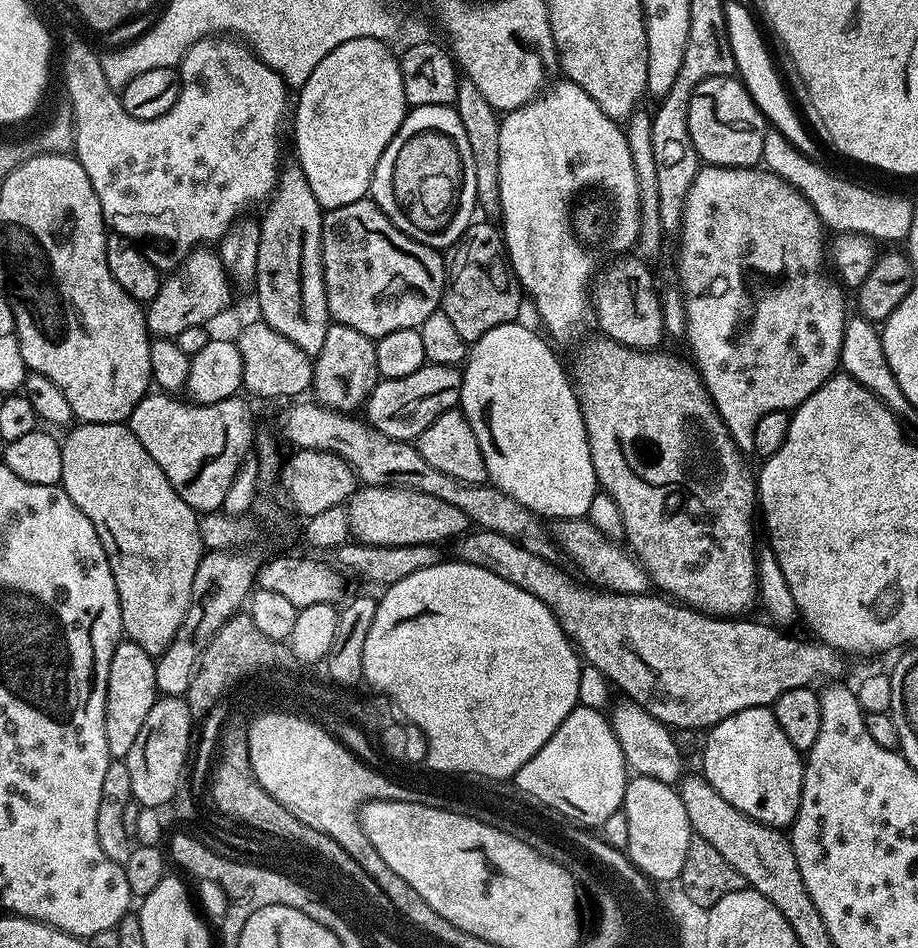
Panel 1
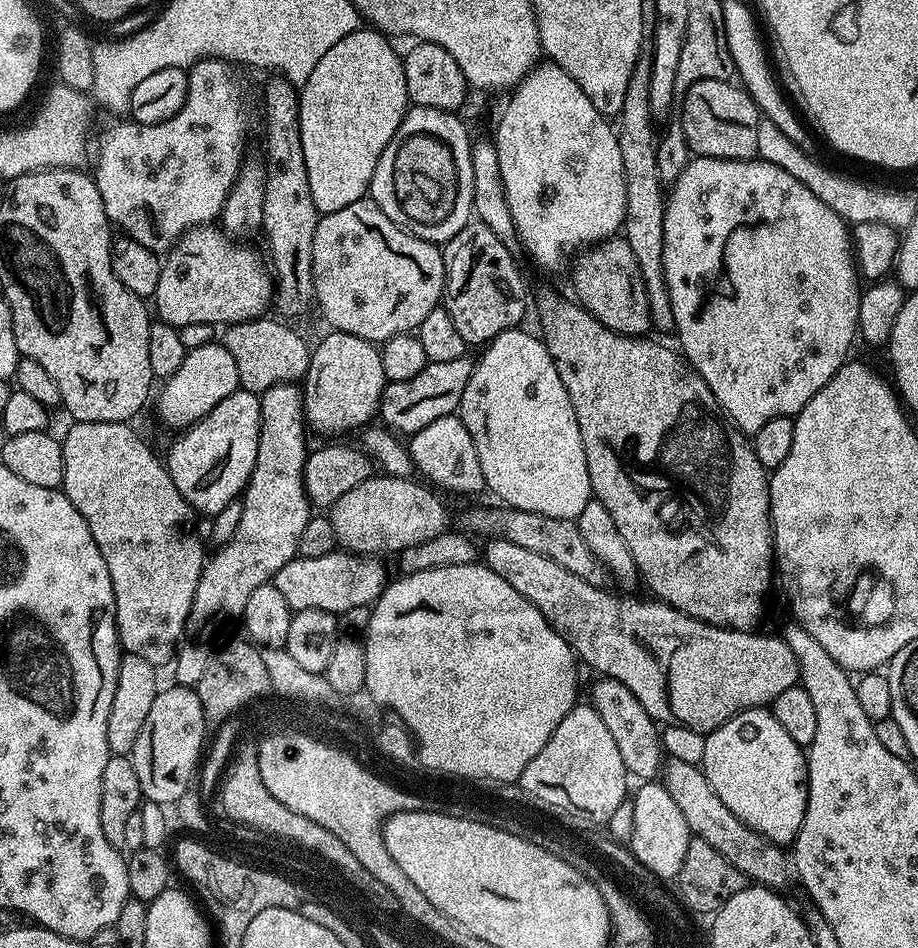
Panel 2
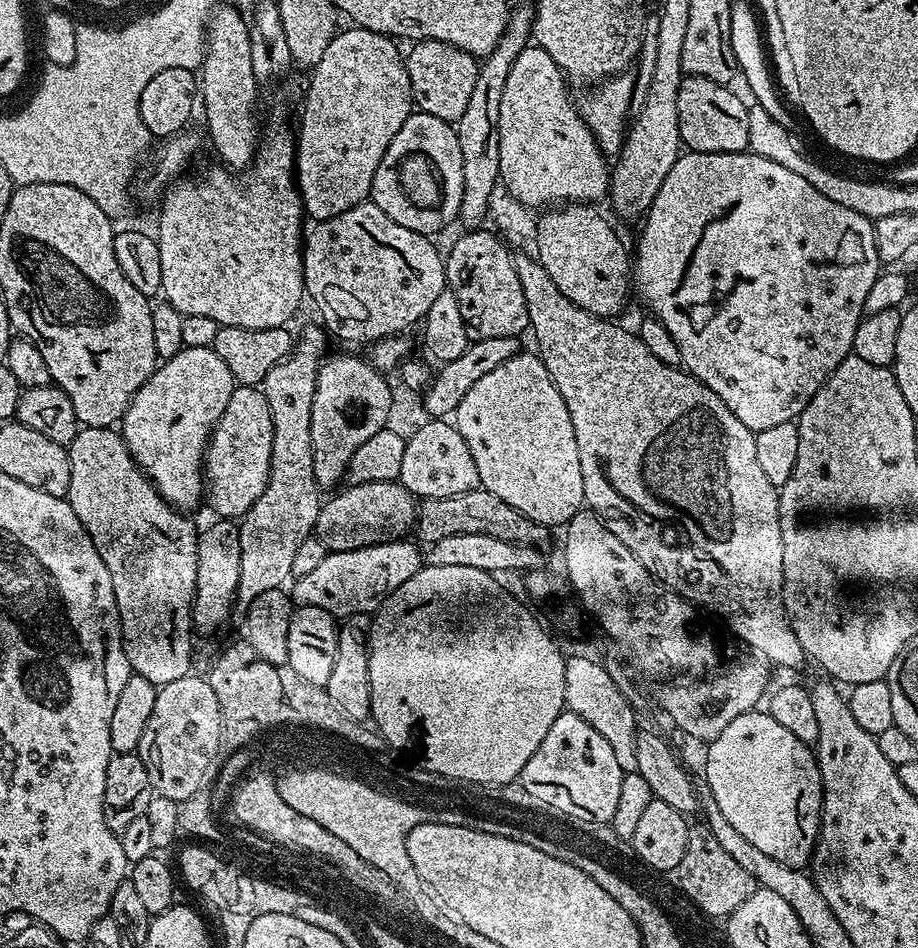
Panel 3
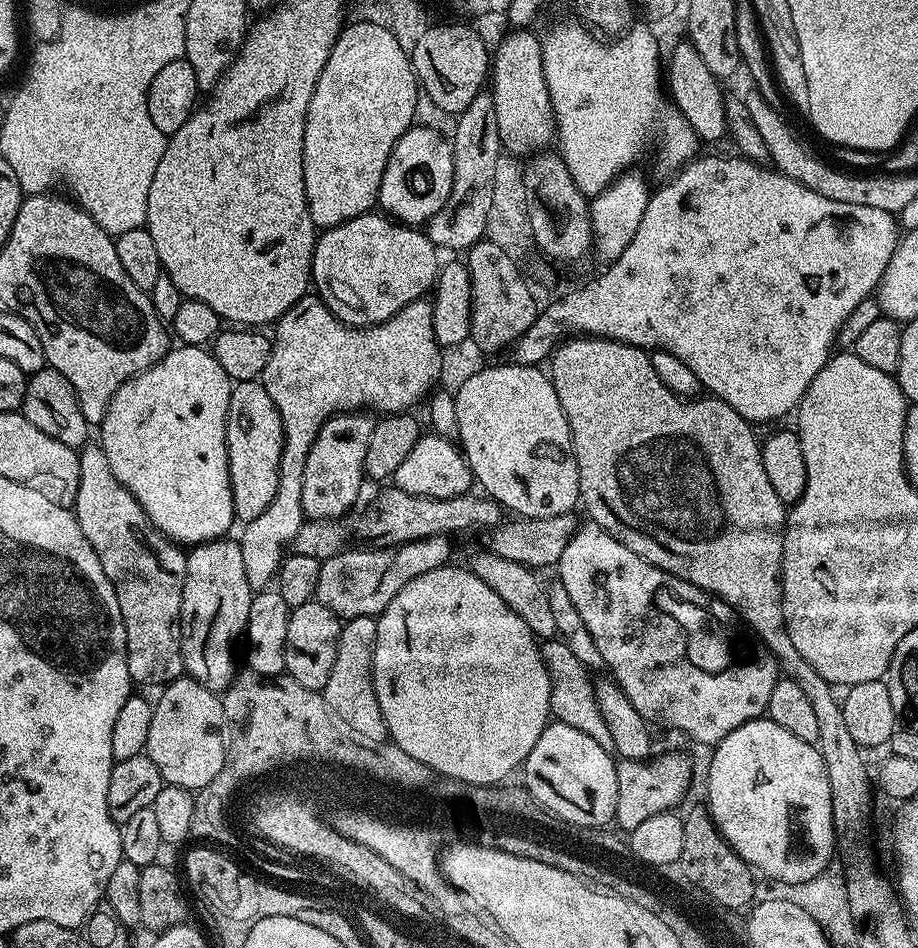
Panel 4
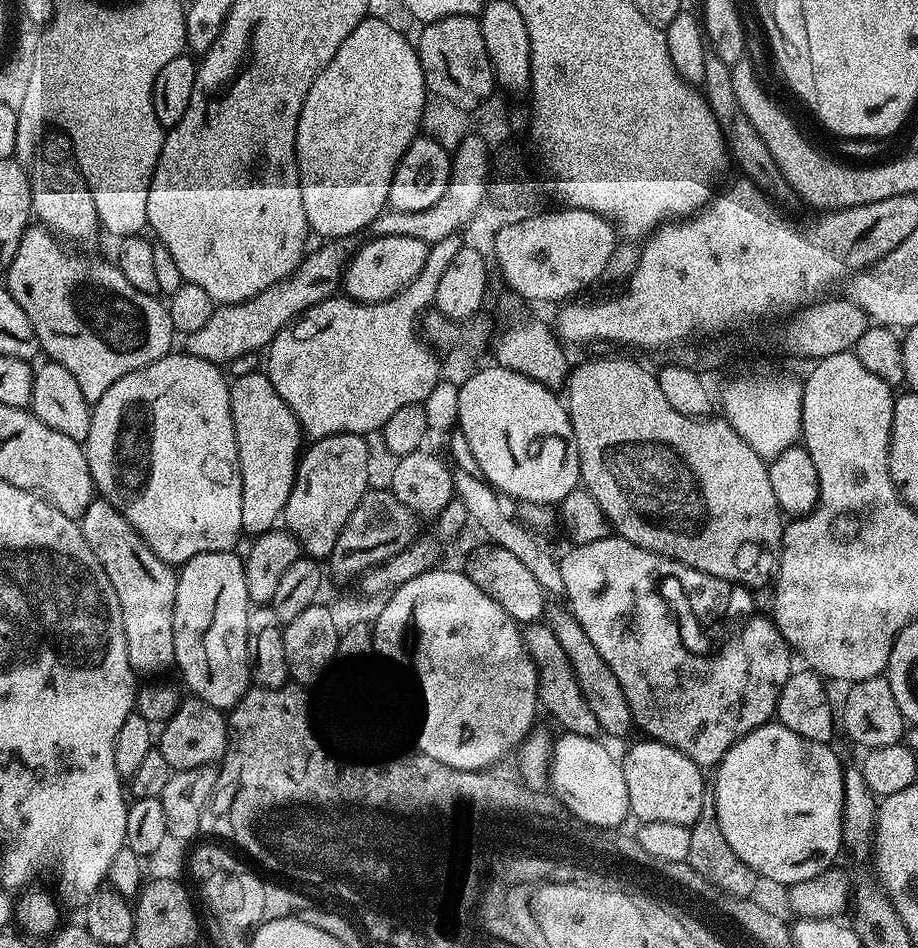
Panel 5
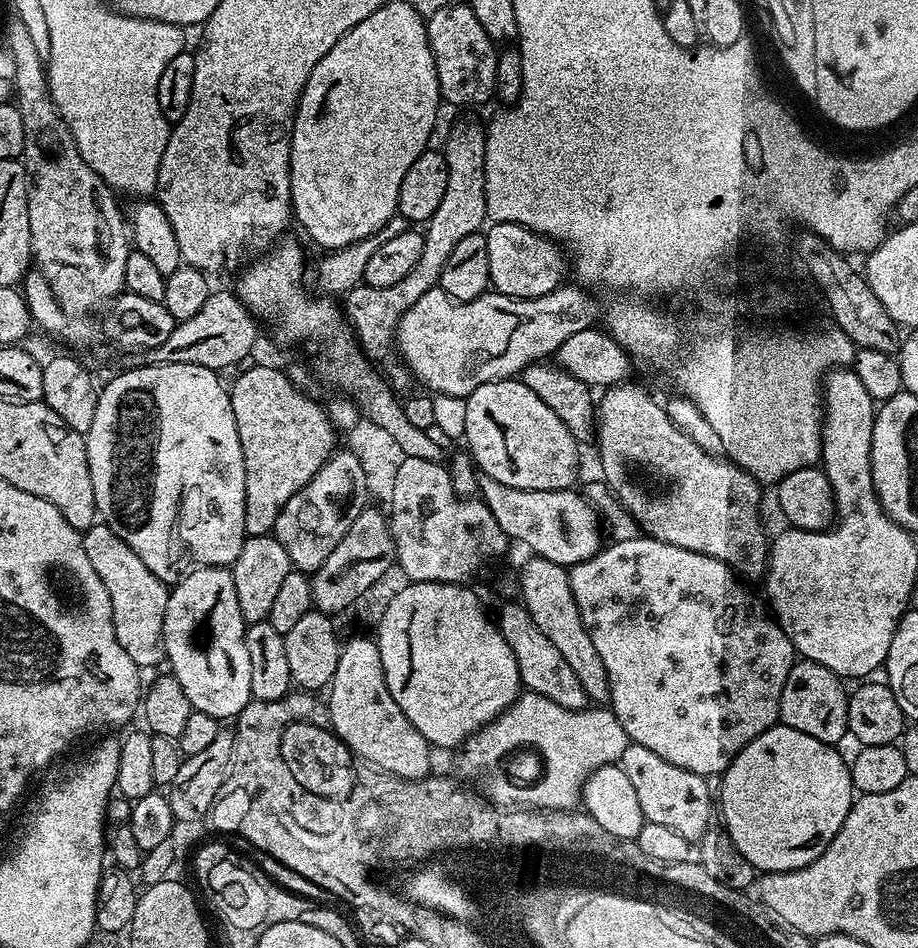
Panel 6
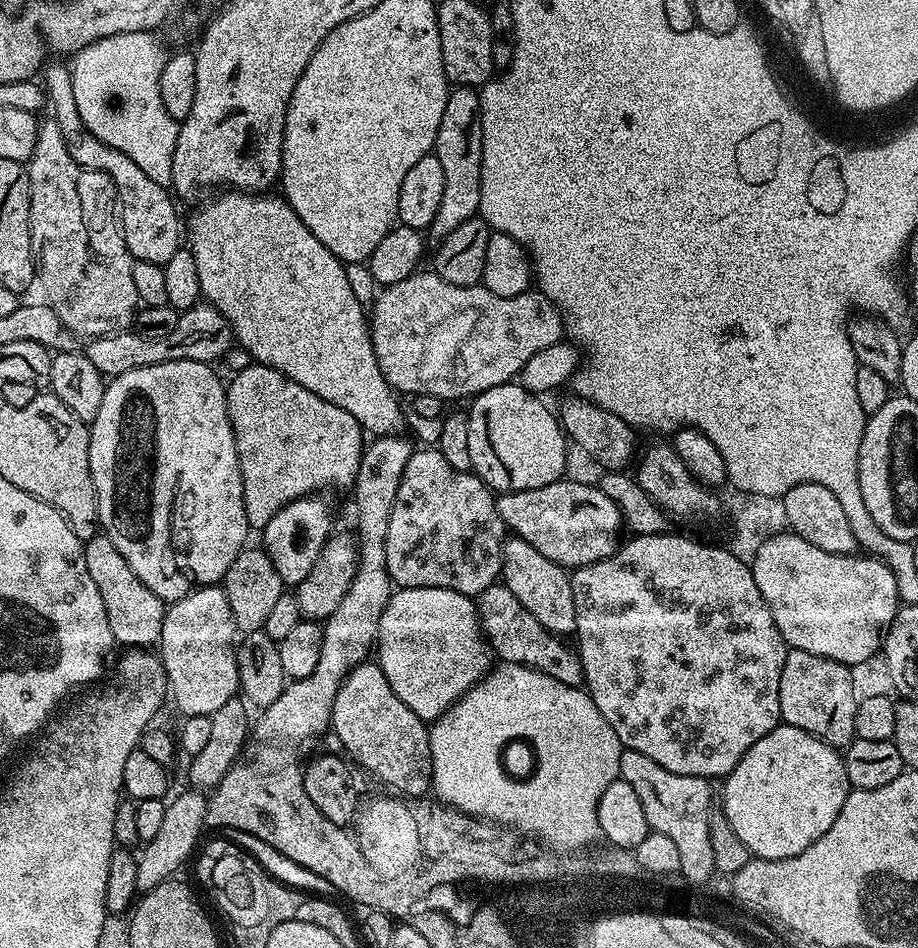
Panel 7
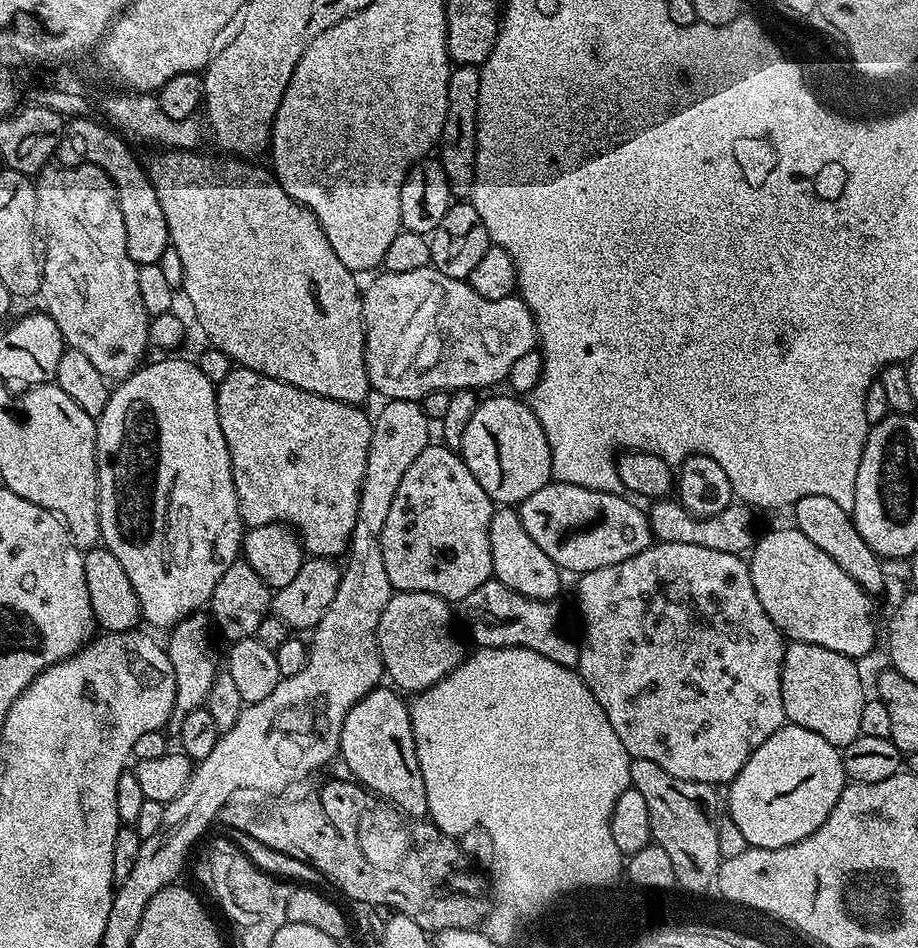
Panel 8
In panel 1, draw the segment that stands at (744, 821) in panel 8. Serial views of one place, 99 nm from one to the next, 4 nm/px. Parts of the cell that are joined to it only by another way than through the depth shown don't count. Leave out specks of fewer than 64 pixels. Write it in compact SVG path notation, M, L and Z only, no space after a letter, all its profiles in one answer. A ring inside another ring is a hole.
M771 707L742 710L722 722L718 722L707 733L708 741L704 744L704 769L702 775L730 806L742 810L750 818L772 828L787 829L795 820L800 805L800 795L804 785L804 760L801 749L795 748L782 734L778 718Z

